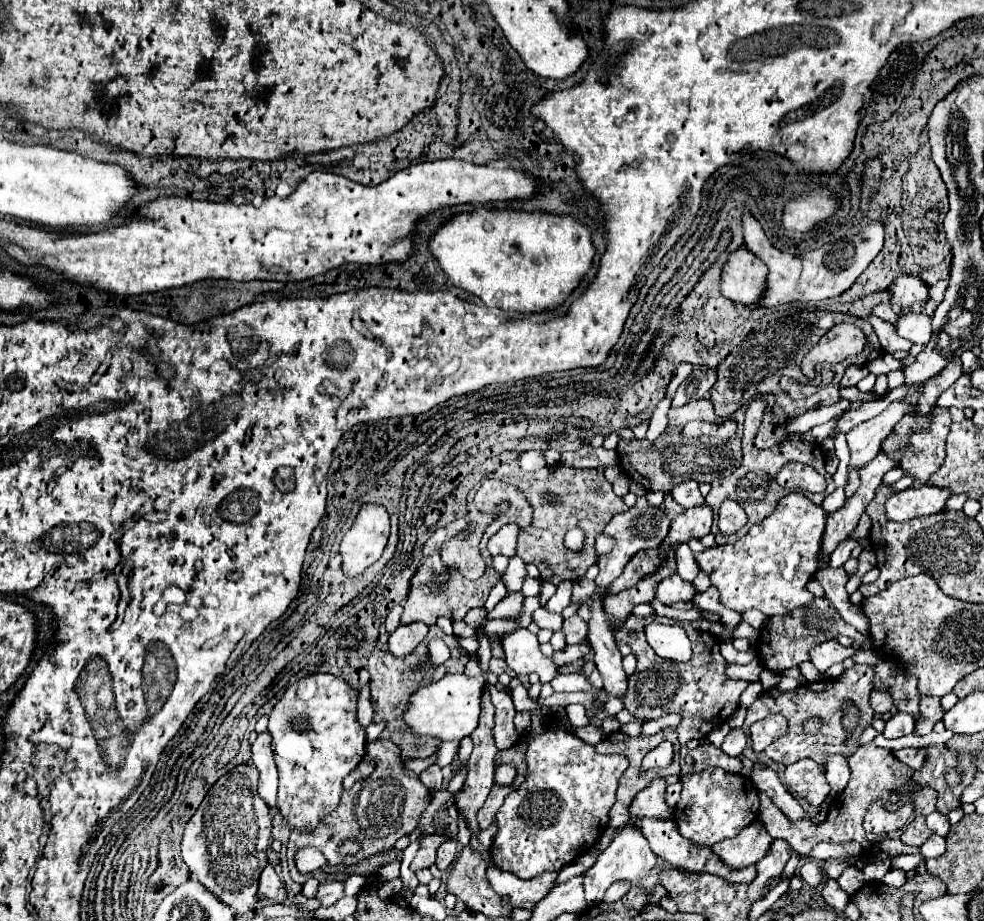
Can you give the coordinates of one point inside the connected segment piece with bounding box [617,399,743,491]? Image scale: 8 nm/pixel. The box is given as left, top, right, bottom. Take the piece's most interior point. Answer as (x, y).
(659, 466)

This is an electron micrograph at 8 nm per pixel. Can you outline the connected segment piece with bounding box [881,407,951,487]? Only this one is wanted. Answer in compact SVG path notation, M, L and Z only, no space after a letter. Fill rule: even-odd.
M935 407L931 413L929 413L929 427L923 429L923 431L911 431L911 417L903 417L893 433L883 441L881 449L885 455L889 455L889 459L893 459L907 477L913 479L913 487L921 487L921 485L927 485L929 483L929 477L933 475L933 471L937 471L943 461L945 461L945 437L949 433L949 425L951 425L951 417L947 413L947 409L941 409L941 407Z

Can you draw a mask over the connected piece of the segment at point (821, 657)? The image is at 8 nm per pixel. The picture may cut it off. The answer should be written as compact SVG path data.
M831 639L831 641L825 641L825 643L817 645L815 649L811 649L809 657L811 657L811 663L813 663L821 673L825 673L833 663L841 663L843 659L853 657L853 653L855 653L853 647L843 647L843 645L839 645L835 639Z

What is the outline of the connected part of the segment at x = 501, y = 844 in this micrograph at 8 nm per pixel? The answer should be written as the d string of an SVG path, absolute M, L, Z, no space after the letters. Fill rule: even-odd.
M538 709L530 710L533 737L527 739L525 763L531 769L531 777L527 773L525 783L505 797L505 803L497 811L499 831L491 845L493 865L501 871L509 871L517 877L531 879L545 871L559 871L565 865L573 863L577 857L587 853L593 843L599 841L603 831L607 829L607 813L615 803L615 791L619 777L625 773L629 761L623 755L597 755L593 745L587 745L579 737L571 735L563 729L545 729L538 721Z

